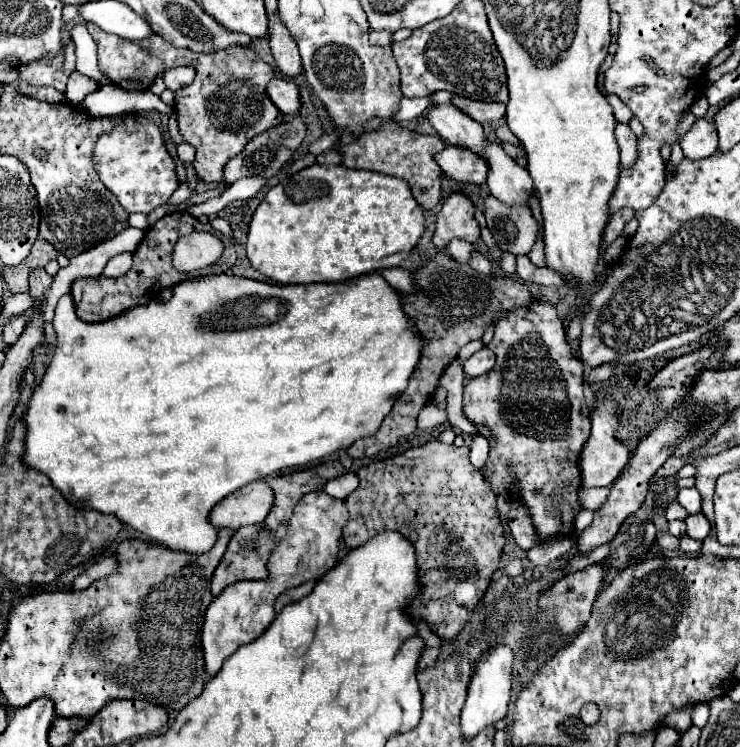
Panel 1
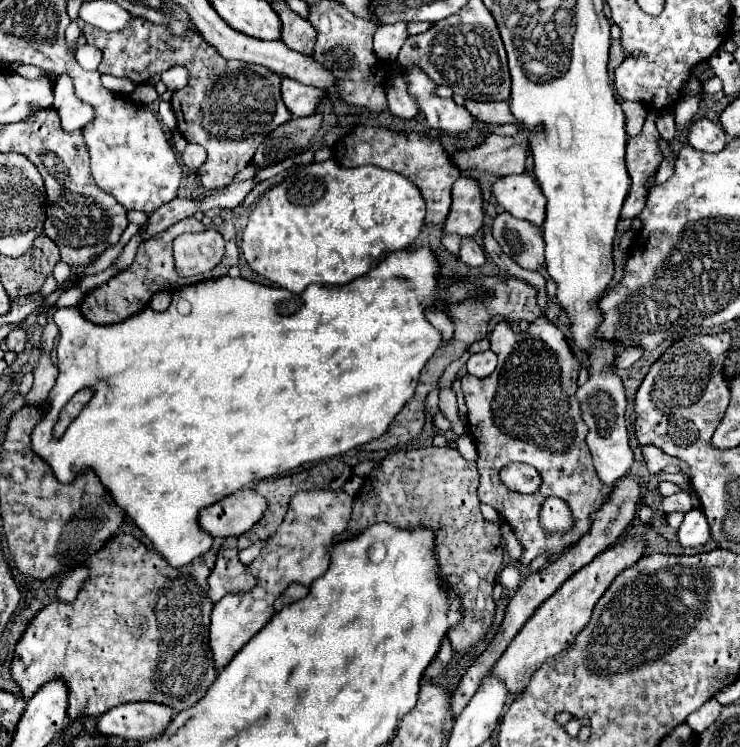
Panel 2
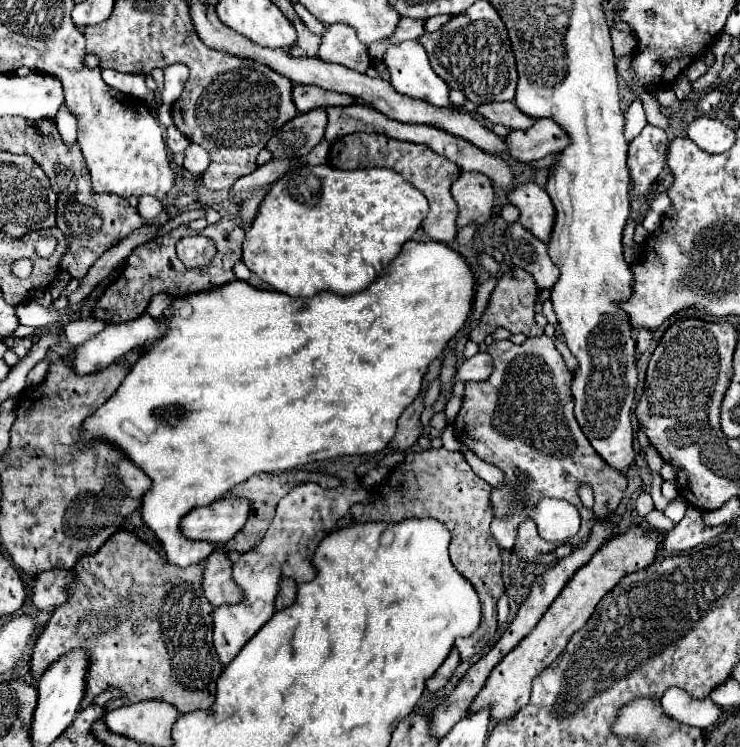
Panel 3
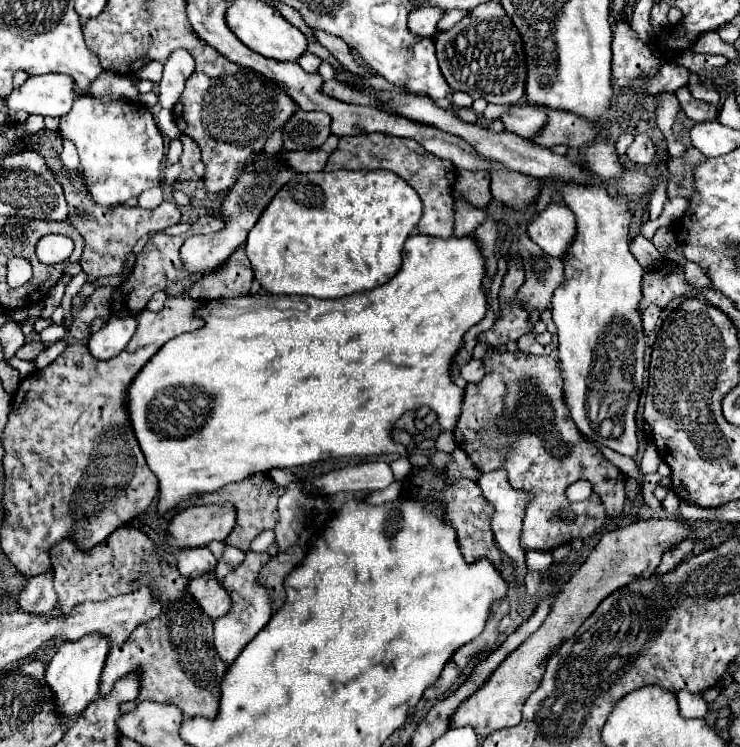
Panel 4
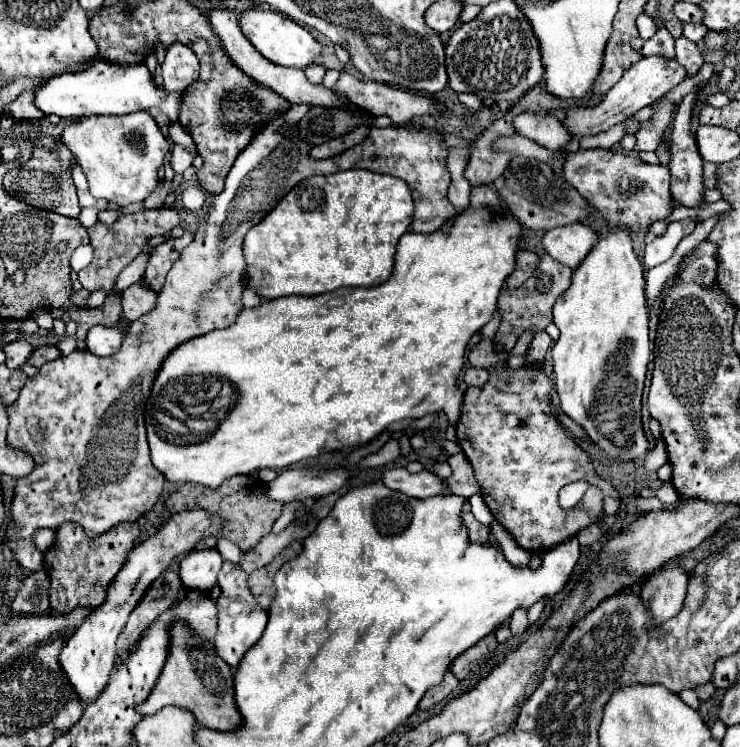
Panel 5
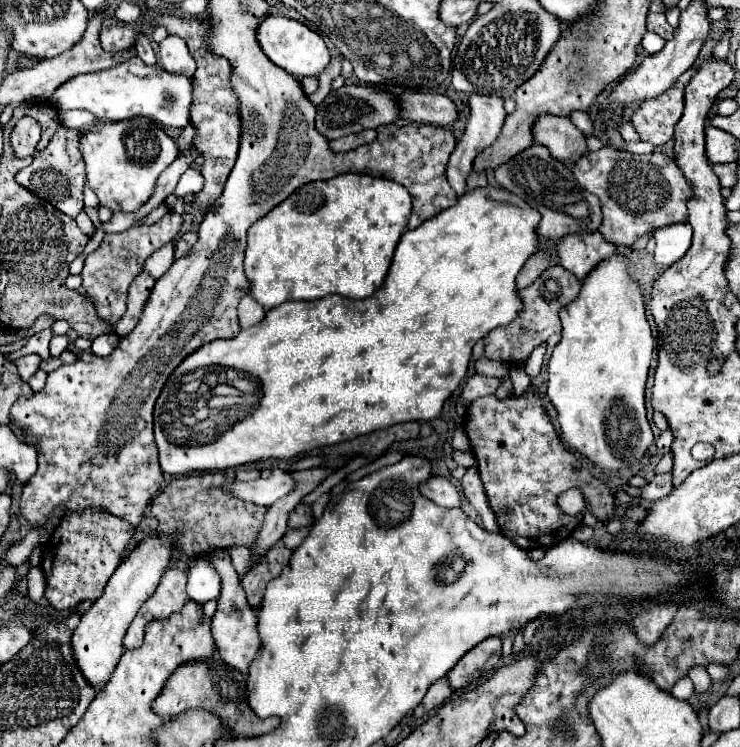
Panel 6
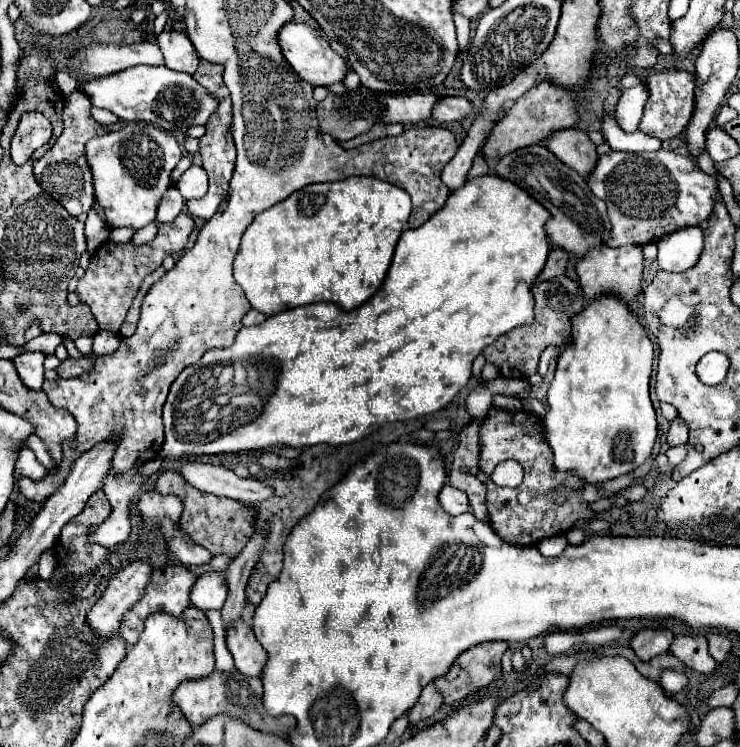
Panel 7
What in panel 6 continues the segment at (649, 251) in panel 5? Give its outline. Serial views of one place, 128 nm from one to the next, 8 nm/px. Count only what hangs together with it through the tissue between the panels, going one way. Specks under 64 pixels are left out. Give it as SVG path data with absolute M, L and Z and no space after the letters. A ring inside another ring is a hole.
M688 222L664 226L654 232L654 238L656 238L654 262L658 266L668 268L688 252L692 242L692 228Z

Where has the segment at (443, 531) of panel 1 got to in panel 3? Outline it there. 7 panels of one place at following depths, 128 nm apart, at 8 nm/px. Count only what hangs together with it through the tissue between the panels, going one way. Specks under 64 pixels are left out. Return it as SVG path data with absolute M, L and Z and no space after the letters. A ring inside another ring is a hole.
M430 448L424 452L410 452L404 462L390 470L388 478L376 488L368 490L370 500L354 504L350 508L356 522L400 522L406 518L436 518L450 530L450 560L462 576L476 588L482 606L482 620L476 632L468 638L458 638L456 648L460 658L466 660L484 650L484 646L496 634L496 602L504 594L502 582L502 556L496 544L490 522L494 518L488 494L490 486L480 480L466 464L462 452L450 452L446 448Z

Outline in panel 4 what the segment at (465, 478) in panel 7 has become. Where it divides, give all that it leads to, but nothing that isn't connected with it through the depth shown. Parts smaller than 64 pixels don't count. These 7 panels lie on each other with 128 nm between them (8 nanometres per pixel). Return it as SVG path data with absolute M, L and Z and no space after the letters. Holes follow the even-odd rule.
M456 448L452 452L452 456L454 456L454 460L446 470L450 482L456 478L472 478L472 480L480 478L480 472L476 472L476 468L472 468L472 462L468 460L468 454L464 454L460 448Z

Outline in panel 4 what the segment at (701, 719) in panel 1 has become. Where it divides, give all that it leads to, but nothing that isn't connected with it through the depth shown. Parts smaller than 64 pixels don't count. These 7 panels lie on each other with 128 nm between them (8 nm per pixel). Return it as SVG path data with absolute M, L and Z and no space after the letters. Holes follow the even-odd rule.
M680 690L680 692L676 692L676 700L678 700L678 708L680 708L682 716L686 716L686 718L704 718L708 712L708 704L700 694Z

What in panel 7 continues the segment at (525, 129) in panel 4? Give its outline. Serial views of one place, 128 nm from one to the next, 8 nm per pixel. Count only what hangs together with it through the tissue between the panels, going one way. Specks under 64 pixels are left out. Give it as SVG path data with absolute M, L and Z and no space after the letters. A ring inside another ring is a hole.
M568 128L568 130L560 130L560 132L552 134L546 140L546 146L550 152L554 152L558 156L558 160L568 164L582 178L586 178L588 172L592 172L592 168L598 160L596 146L588 138L588 134L578 128Z

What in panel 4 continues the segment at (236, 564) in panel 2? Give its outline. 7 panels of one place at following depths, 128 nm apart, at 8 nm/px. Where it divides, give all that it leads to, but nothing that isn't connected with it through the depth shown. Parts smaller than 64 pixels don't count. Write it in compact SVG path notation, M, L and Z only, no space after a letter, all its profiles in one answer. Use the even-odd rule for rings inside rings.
M214 572L192 578L188 584L188 592L198 600L202 610L208 616L212 616L212 620L224 616L232 608L232 600L228 596L228 590L224 590L220 580L216 580Z

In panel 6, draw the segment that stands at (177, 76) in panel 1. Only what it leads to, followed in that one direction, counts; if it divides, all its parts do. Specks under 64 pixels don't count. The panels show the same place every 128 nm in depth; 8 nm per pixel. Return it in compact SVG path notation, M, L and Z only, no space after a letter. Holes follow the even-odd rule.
M168 36L160 42L160 62L166 72L184 74L188 78L196 72L196 62L188 52L188 46L178 36Z

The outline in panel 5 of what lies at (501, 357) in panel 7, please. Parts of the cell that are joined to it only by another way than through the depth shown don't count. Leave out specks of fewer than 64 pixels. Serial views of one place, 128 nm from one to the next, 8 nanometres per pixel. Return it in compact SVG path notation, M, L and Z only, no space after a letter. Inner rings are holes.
M540 254L536 274L530 276L526 280L526 284L520 286L520 290L506 290L498 296L498 310L502 316L502 324L494 336L494 342L502 344L504 350L512 350L518 336L524 330L534 328L536 332L542 332L552 322L552 306L554 306L556 298L564 290L568 290L570 282L572 282L572 270L568 266L562 266L560 262L552 260L548 254Z

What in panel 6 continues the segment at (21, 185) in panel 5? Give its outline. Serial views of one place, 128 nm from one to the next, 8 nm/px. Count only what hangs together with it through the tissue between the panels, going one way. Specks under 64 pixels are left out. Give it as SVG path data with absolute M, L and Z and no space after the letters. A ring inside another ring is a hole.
M60 126L52 136L52 140L48 142L48 146L42 152L34 154L34 162L16 174L16 180L22 188L28 188L34 196L48 200L52 206L56 206L58 210L62 210L72 218L76 218L84 208L82 186L86 182L84 160L80 158L80 150L78 150L78 138L80 138L78 130Z

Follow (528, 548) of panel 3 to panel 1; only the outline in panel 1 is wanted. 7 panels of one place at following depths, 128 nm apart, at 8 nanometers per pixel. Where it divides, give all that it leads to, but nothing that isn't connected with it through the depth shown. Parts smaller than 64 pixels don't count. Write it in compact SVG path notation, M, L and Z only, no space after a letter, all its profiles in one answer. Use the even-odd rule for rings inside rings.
M534 300L532 304L528 304L528 308L512 308L504 318L500 318L494 326L494 338L490 340L488 348L496 354L496 364L490 372L478 376L478 378L470 378L466 388L464 388L464 414L466 418L476 424L476 426L488 426L494 432L494 438L490 442L490 456L486 462L486 470L484 476L486 480L492 484L496 494L508 492L510 482L516 478L520 480L520 498L524 502L524 506L530 510L532 520L534 520L534 528L538 532L540 540L550 540L554 536L566 536L568 532L574 532L574 518L576 514L582 510L580 502L578 502L578 488L580 488L580 470L578 470L578 454L582 450L582 446L586 444L586 440L590 438L590 410L584 404L584 396L582 396L582 372L584 372L584 364L580 360L576 360L570 352L570 346L566 342L564 336L564 326L556 314L556 306L550 302L542 302L542 300Z

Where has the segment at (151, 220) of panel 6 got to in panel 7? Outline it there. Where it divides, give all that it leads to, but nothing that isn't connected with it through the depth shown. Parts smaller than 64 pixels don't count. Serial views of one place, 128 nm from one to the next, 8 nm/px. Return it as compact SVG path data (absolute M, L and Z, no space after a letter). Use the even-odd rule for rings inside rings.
M112 228L110 232L110 240L112 242L128 242L134 236L134 228Z

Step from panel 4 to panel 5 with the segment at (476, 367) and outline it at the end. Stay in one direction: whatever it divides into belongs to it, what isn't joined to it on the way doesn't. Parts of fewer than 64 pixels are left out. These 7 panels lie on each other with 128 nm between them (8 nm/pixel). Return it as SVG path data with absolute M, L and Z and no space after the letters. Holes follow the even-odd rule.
M470 366L464 374L464 382L468 386L482 386L482 384L486 384L486 380L488 380L488 370L484 370L484 368Z

